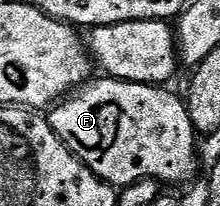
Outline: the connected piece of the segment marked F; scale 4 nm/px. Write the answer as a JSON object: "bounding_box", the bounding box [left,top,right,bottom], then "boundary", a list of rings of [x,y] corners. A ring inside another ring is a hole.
{"bounding_box":[48,79,198,190],"boundary":[[[101,79],[87,83],[81,90],[67,95],[49,109],[48,119],[60,142],[64,142],[70,153],[80,163],[86,164],[92,174],[114,185],[118,190],[135,184],[137,180],[156,180],[163,185],[185,185],[193,181],[198,172],[198,148],[194,145],[196,133],[190,112],[186,109],[185,99],[181,95],[173,96],[166,92],[170,90],[157,84],[133,84],[127,80]]]}

